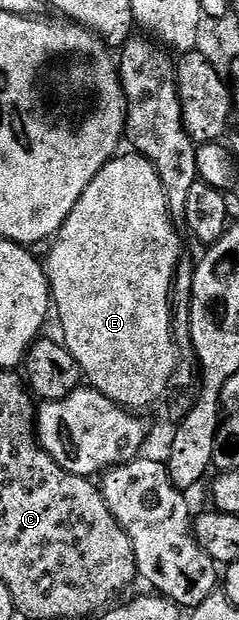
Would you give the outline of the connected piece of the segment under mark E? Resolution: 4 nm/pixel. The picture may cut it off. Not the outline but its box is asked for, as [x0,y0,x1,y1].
[45,151,184,411]

